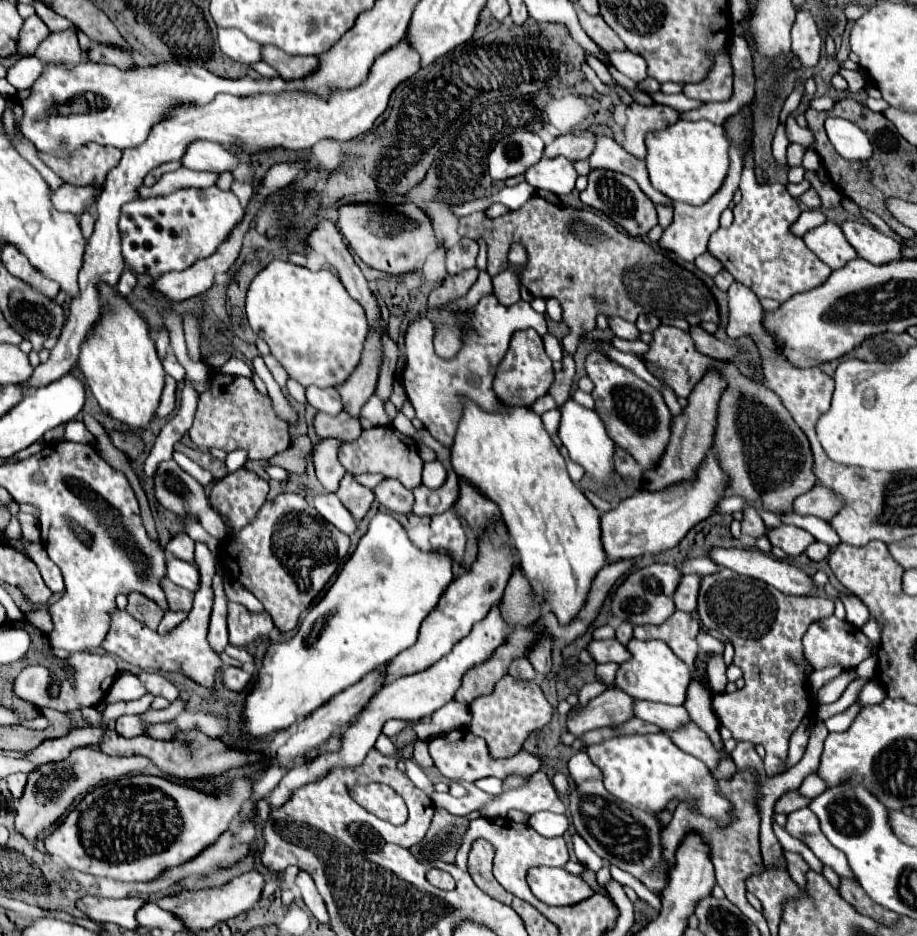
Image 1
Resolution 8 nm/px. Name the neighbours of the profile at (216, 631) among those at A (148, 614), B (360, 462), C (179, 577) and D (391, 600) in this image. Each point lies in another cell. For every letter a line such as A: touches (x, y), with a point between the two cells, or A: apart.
A: apart
B: apart
C: apart
D: apart

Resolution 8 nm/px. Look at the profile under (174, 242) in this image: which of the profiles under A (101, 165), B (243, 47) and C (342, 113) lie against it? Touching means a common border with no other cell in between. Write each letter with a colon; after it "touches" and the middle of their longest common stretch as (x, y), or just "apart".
A: apart
B: apart
C: touches (118, 230)

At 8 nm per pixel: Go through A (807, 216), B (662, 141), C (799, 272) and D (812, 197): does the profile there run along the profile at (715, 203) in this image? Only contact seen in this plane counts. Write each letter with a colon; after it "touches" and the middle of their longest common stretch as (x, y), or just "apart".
A: apart
B: touches (717, 190)
C: touches (742, 163)
D: apart

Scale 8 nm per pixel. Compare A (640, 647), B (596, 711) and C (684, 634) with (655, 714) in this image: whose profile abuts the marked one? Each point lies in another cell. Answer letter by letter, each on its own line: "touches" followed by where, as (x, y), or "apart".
A: touches (659, 702)
B: touches (633, 708)
C: apart

